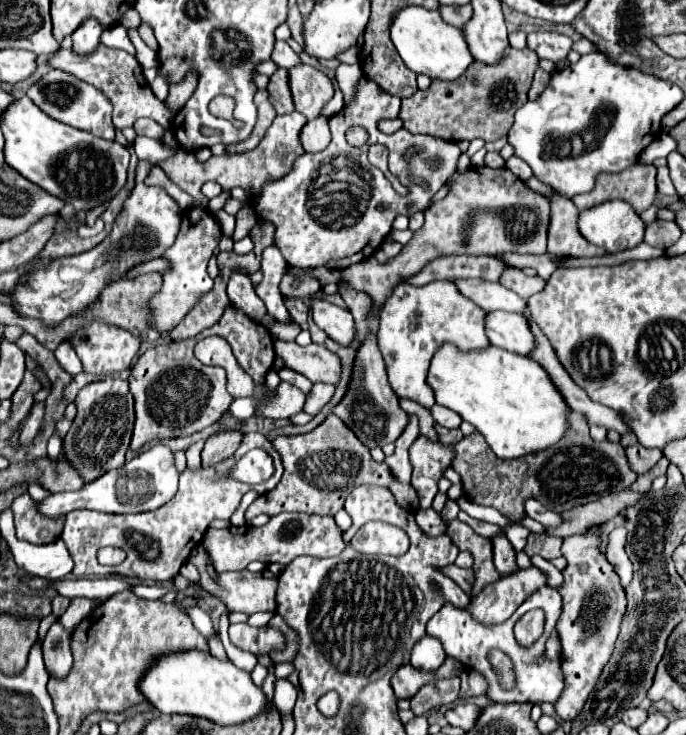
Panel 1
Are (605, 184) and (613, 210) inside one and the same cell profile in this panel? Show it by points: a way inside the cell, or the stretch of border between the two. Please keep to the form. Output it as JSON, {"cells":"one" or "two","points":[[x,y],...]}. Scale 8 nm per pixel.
{"cells":"two","points":[[579,211],[595,207],[600,203],[622,200],[629,203],[629,206],[632,206],[634,211],[639,214]]}

